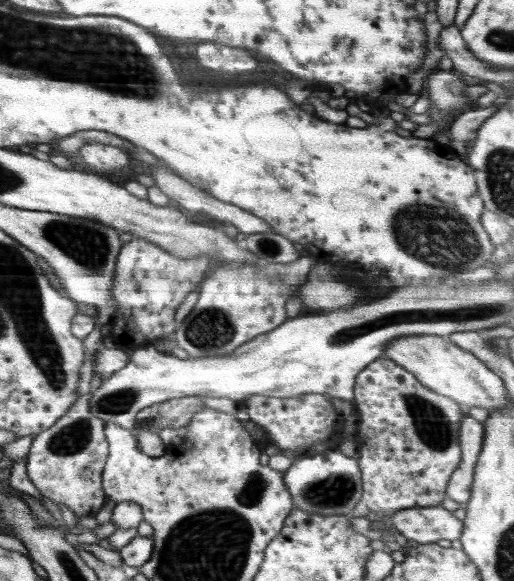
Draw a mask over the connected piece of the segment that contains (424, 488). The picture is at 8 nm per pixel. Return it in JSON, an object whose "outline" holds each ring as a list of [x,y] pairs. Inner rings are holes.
{"outline":[[[383,355],[357,376],[353,404],[360,418],[353,439],[361,448],[358,460],[362,470],[362,494],[351,515],[357,518],[369,514],[394,515],[402,509],[442,504],[450,476],[461,462],[459,426],[469,408],[426,388],[414,373]]]}

